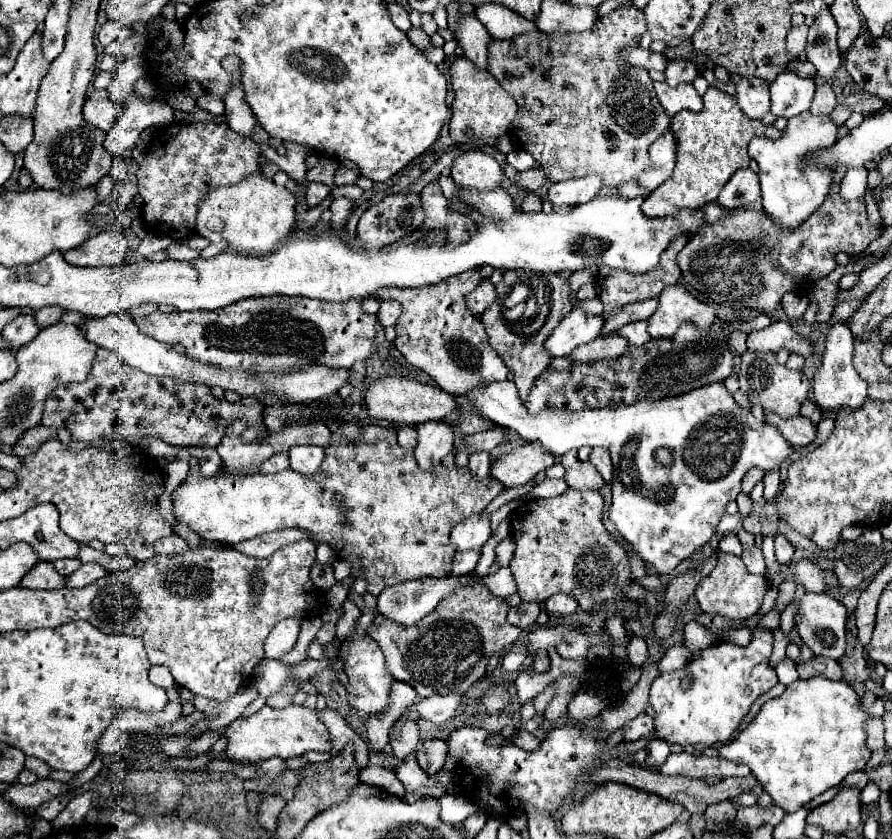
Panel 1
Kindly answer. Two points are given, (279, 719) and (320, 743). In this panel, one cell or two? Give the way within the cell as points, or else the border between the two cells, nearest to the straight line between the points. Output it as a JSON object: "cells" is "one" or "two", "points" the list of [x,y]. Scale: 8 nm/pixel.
{"cells":"one","points":[[298,729]]}

